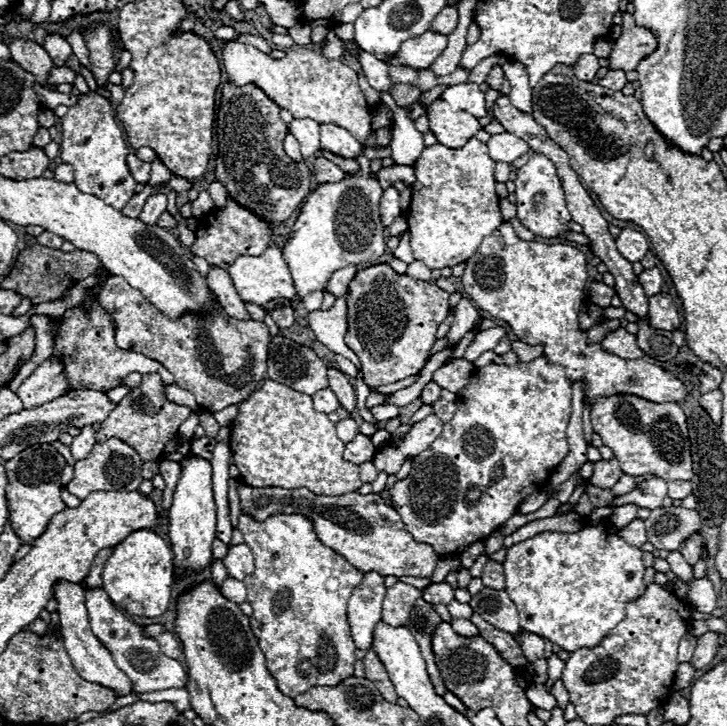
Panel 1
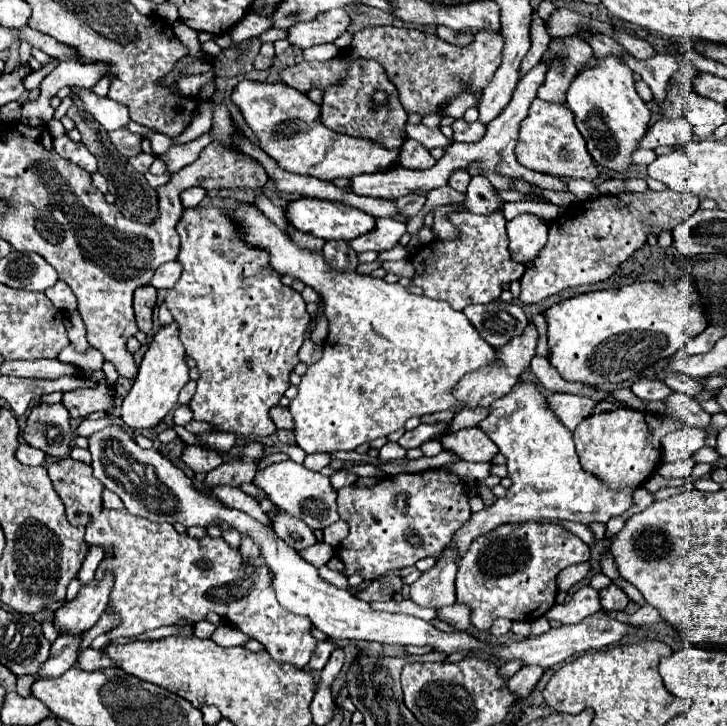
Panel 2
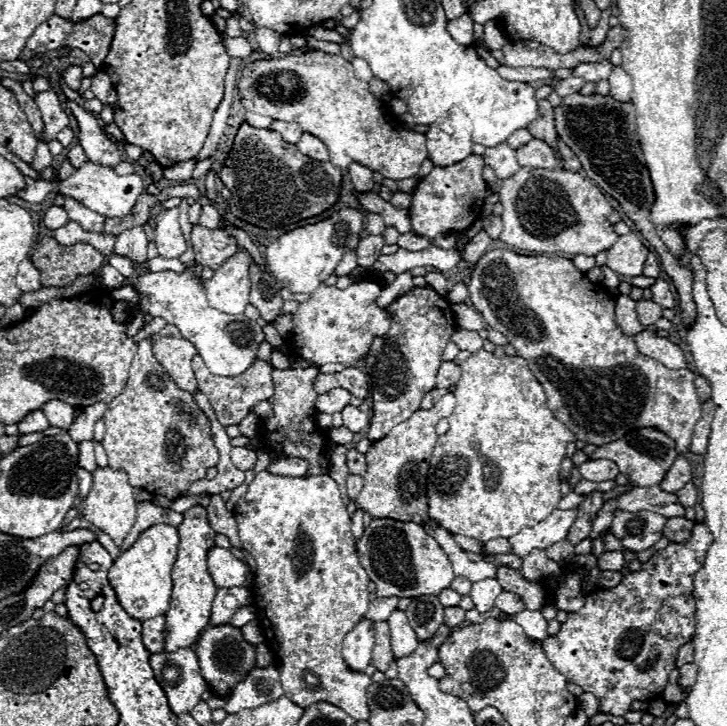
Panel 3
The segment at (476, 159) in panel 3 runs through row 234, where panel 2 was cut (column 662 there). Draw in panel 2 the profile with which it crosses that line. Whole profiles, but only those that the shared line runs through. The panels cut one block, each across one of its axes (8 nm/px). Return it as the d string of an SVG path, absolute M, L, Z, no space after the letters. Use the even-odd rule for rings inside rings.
M620 406L614 412L584 418L572 436L580 464L586 472L600 476L610 488L638 488L654 472L660 460L662 436L682 426L684 422L680 420L666 420L650 412Z

